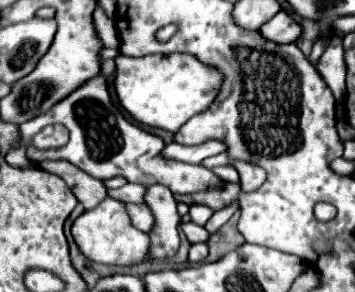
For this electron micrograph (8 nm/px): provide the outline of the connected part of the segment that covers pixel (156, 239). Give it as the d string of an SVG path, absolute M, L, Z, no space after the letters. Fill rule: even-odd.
M152 185L144 193L144 203L152 209L156 217L156 229L152 229L152 253L162 253L164 257L172 257L180 247L180 215L176 211L176 199L164 185Z

